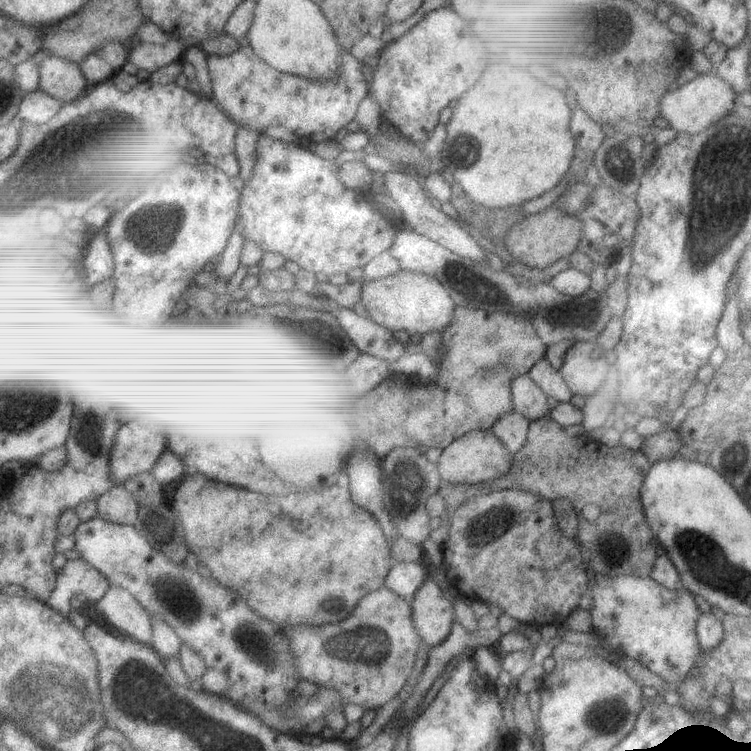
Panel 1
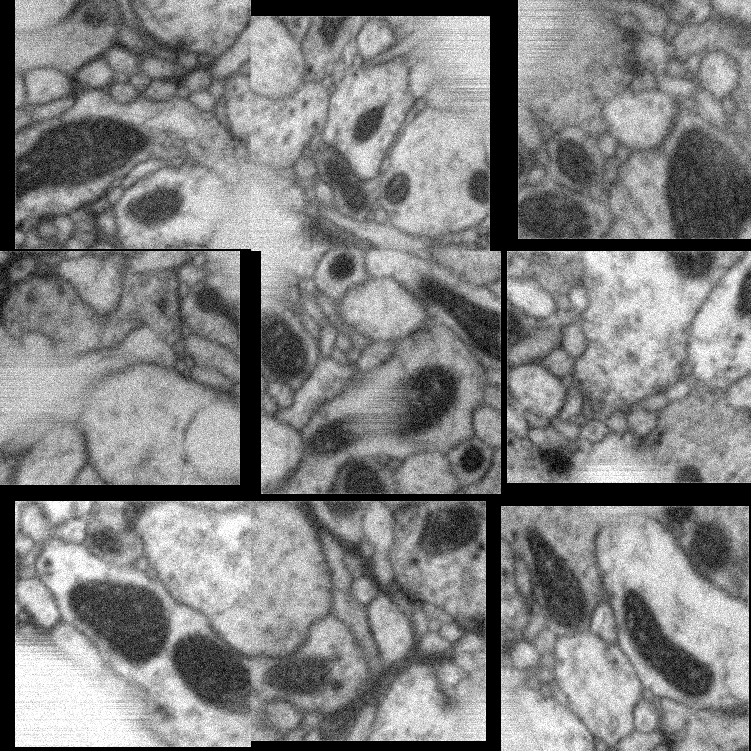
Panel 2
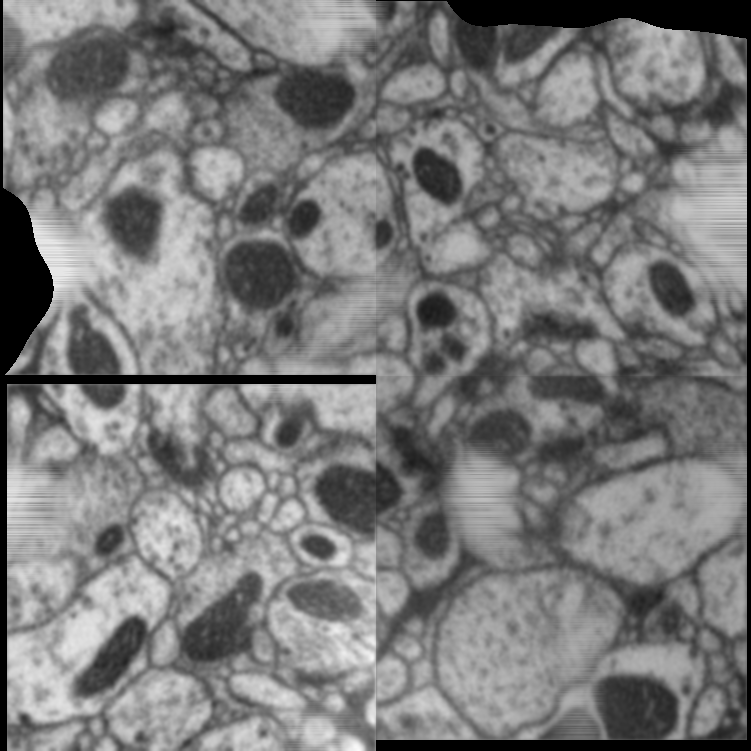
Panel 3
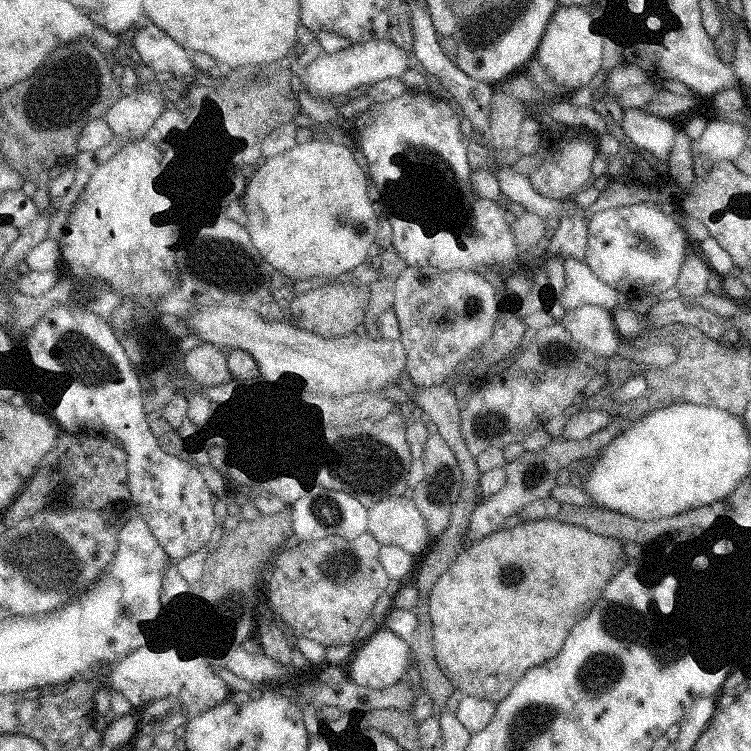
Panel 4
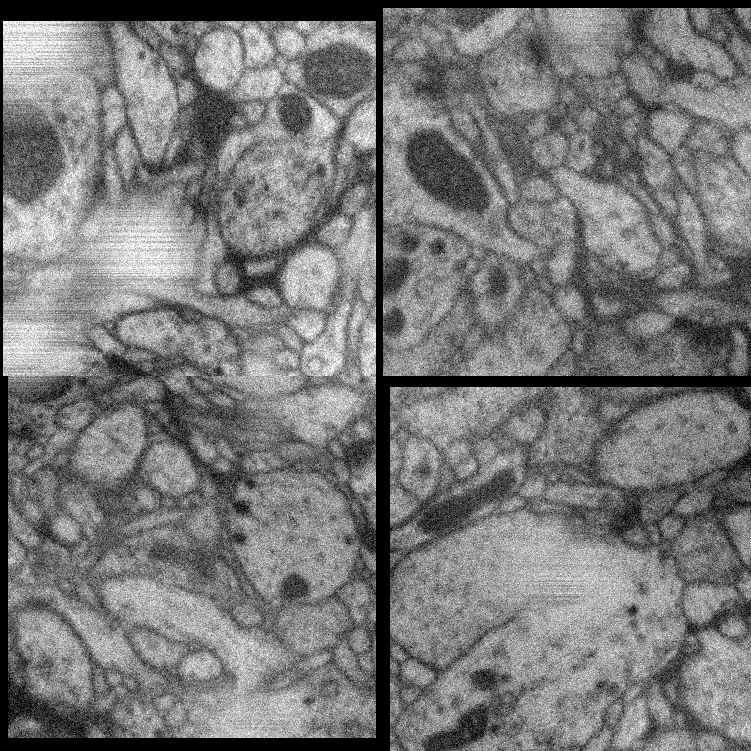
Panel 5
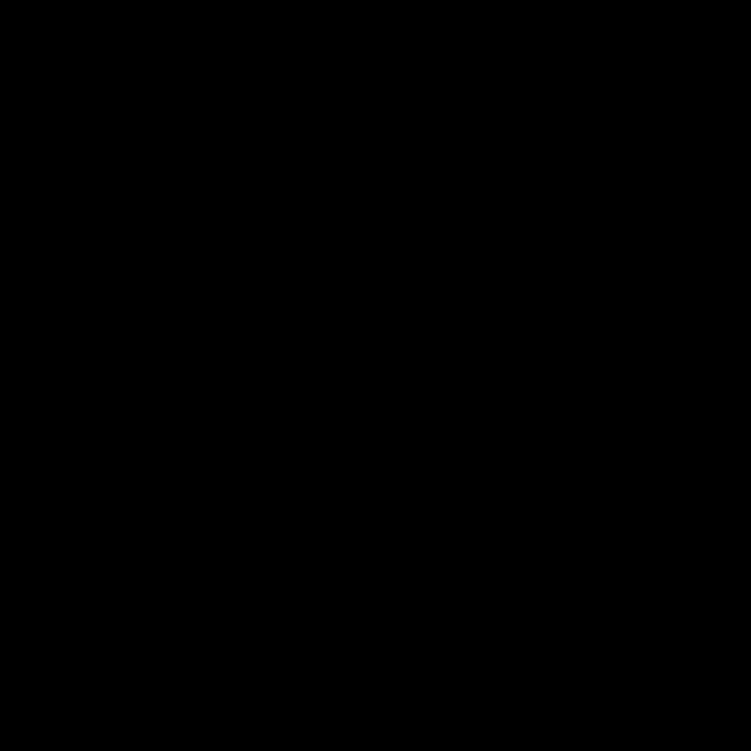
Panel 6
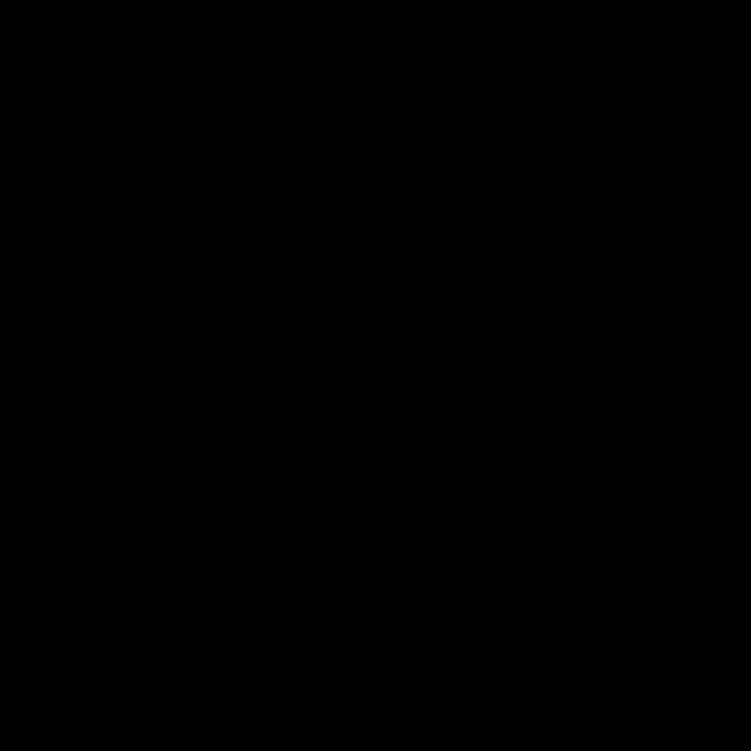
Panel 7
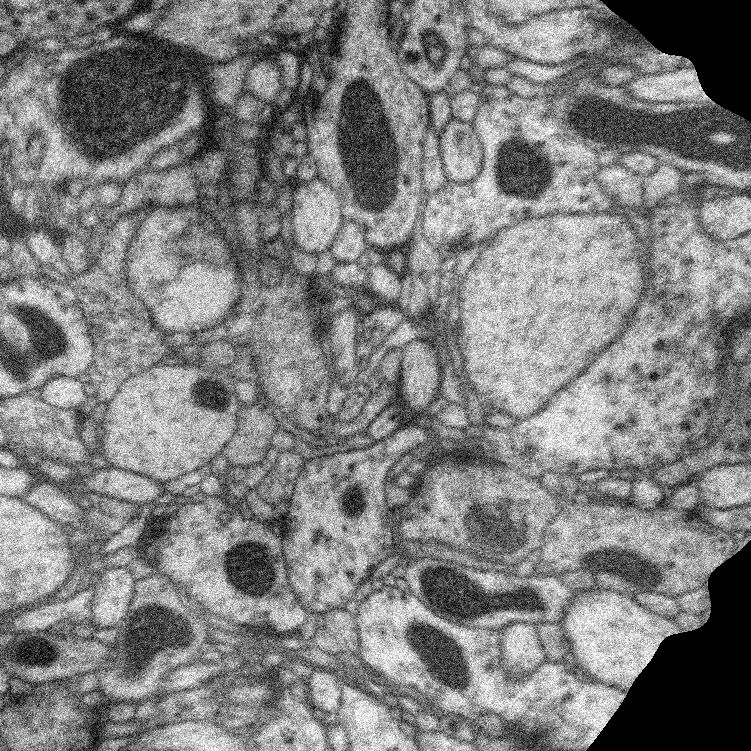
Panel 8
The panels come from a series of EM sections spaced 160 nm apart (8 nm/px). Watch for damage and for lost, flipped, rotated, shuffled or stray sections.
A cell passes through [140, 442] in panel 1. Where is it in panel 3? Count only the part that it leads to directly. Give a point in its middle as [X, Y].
[732, 578]

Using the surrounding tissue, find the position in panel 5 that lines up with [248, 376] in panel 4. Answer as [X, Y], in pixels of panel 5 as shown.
[208, 669]

